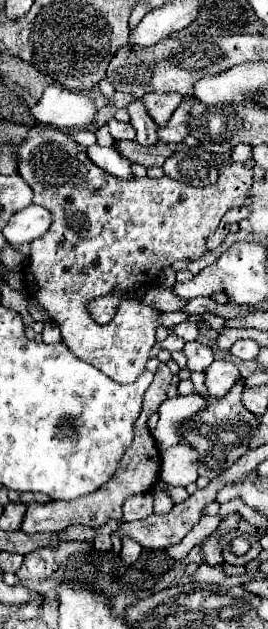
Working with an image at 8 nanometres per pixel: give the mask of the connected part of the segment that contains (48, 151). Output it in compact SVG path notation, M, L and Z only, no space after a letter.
M50 125L32 127L26 141L18 147L16 153L18 173L32 187L34 203L46 207L52 213L52 225L48 233L30 243L32 249L28 257L28 269L24 269L26 293L52 315L62 331L62 341L76 357L92 363L96 369L100 369L118 383L136 381L146 367L150 349L156 343L154 333L158 329L158 311L134 299L128 299L118 307L116 317L108 325L98 325L88 315L86 303L94 297L102 297L108 293L128 295L134 291L134 287L154 281L158 273L170 267L174 261L202 257L206 253L204 243L208 235L216 231L224 213L232 207L244 205L250 197L248 193L252 185L252 169L240 163L234 163L232 167L222 167L218 181L202 189L178 183L166 175L160 179L132 177L132 181L124 181L96 167L88 159L86 147L78 145L66 133Z

